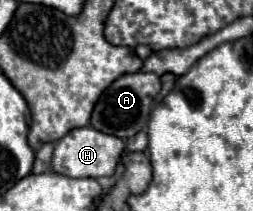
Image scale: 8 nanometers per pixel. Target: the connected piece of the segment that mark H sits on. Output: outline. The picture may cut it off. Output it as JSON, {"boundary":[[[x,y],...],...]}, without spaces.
{"boundary":[[[82,127],[82,129],[72,129],[56,143],[52,165],[54,171],[60,171],[62,175],[68,177],[96,177],[96,179],[110,177],[122,153],[124,153],[124,141],[120,137],[96,131],[94,127]]]}

